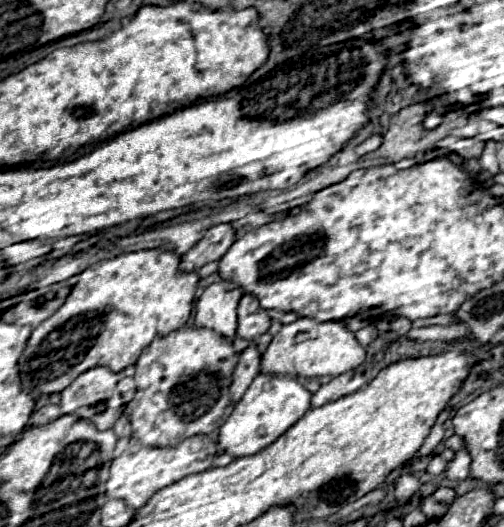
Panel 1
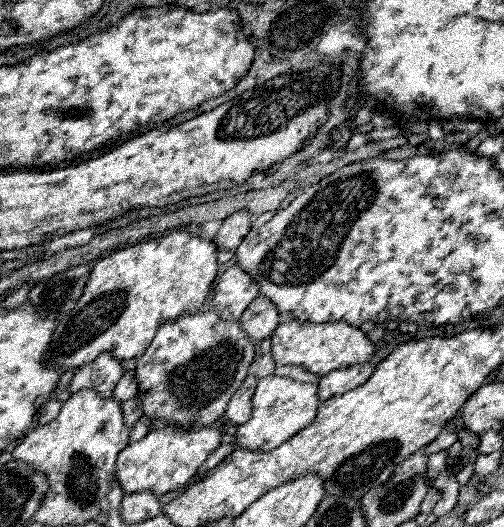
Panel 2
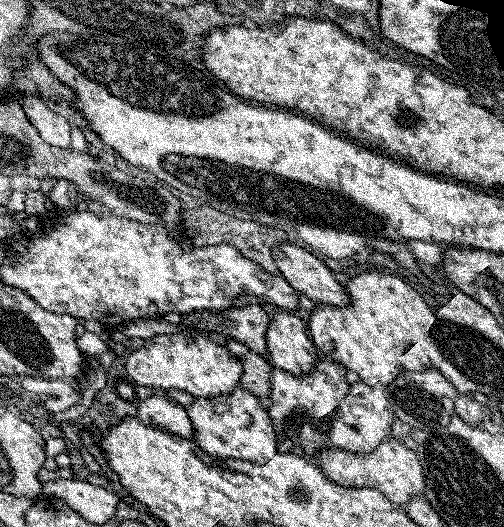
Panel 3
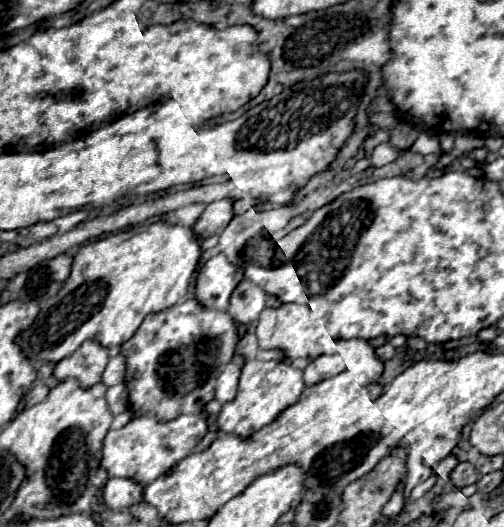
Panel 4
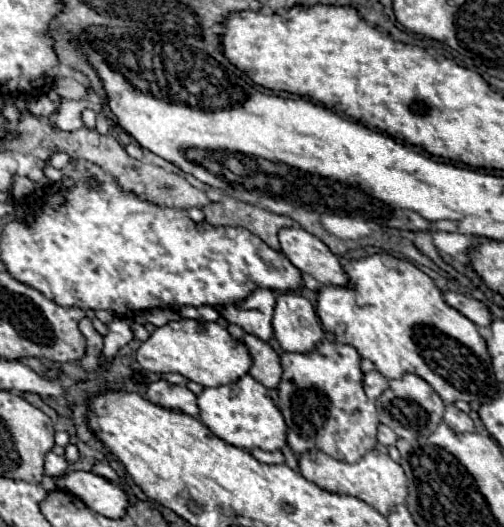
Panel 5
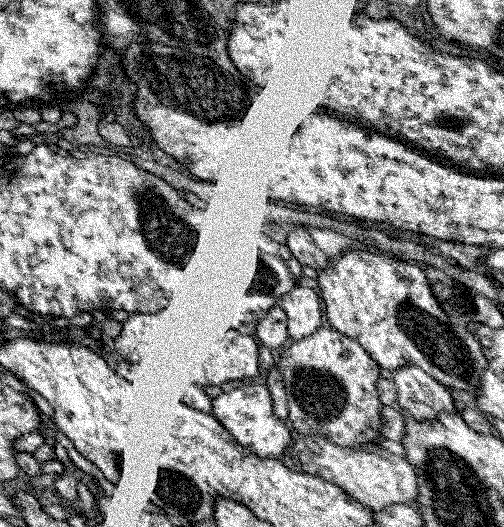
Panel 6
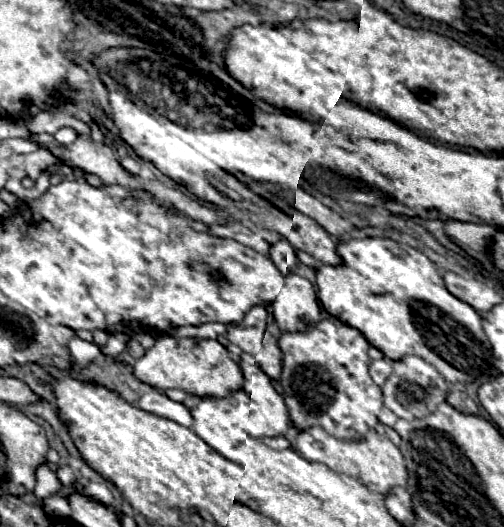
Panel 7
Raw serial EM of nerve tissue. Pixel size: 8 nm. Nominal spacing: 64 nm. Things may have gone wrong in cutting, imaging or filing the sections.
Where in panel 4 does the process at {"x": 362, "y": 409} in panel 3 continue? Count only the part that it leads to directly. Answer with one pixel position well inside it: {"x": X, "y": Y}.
{"x": 172, "y": 361}

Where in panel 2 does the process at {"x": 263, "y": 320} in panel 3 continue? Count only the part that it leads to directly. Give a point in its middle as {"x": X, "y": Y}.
{"x": 260, "y": 319}

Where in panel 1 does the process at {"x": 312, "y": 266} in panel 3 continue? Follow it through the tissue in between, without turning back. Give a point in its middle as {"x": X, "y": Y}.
{"x": 214, "y": 244}

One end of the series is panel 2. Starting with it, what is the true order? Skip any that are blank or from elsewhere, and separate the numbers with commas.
2, 4, 6, 1, 7, 5, 3

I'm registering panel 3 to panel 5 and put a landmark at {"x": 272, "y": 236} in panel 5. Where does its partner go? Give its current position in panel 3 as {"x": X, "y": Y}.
{"x": 260, "y": 249}

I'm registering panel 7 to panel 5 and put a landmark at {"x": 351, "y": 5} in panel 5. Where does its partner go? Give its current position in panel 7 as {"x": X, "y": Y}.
{"x": 347, "y": 20}

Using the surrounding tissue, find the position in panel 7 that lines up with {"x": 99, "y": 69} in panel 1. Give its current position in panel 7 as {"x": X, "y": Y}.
{"x": 408, "y": 54}

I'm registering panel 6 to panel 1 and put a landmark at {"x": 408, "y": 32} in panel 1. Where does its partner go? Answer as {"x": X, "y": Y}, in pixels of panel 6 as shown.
{"x": 78, "y": 26}

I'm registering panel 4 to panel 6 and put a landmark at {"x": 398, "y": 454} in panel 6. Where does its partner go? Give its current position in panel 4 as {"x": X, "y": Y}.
{"x": 112, "y": 430}

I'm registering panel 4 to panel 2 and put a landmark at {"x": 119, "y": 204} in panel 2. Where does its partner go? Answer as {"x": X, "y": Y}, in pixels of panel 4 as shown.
{"x": 107, "y": 187}

